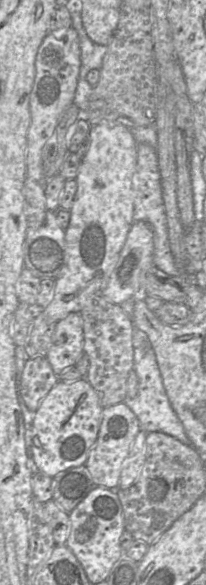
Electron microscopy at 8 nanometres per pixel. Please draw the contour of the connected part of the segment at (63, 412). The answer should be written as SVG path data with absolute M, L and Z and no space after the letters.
M85 378L59 380L34 412L32 429L25 432L28 454L39 471L54 477L67 469L85 466L98 437L102 411L97 392Z

